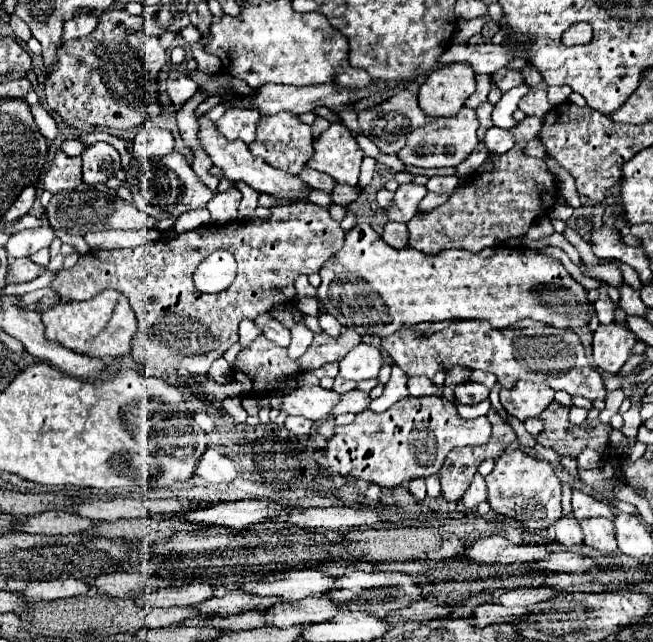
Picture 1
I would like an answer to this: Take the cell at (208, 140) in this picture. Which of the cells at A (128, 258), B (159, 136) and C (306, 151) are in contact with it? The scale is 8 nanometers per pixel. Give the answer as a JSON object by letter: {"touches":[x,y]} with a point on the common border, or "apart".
{"A":{"touches":[298,202]},"B":"apart","C":{"touches":[269,163]}}

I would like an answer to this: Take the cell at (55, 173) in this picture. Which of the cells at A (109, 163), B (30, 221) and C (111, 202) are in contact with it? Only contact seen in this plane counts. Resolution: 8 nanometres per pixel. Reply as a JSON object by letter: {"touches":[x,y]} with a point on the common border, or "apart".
{"A":{"touches":[81,169]},"B":"apart","C":{"touches":[68,191]}}

